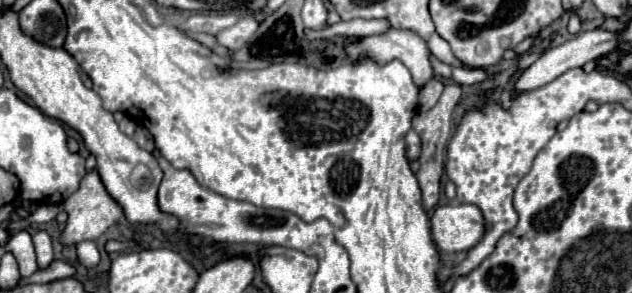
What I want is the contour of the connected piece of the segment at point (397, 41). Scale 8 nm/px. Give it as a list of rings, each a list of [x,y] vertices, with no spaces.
[[[391,29],[385,35],[365,37],[361,47],[345,47],[345,51],[349,51],[349,61],[357,61],[365,55],[377,59],[377,63],[401,59],[401,63],[405,63],[405,67],[411,71],[417,87],[423,87],[433,77],[427,41],[419,35],[413,35],[411,31]]]

